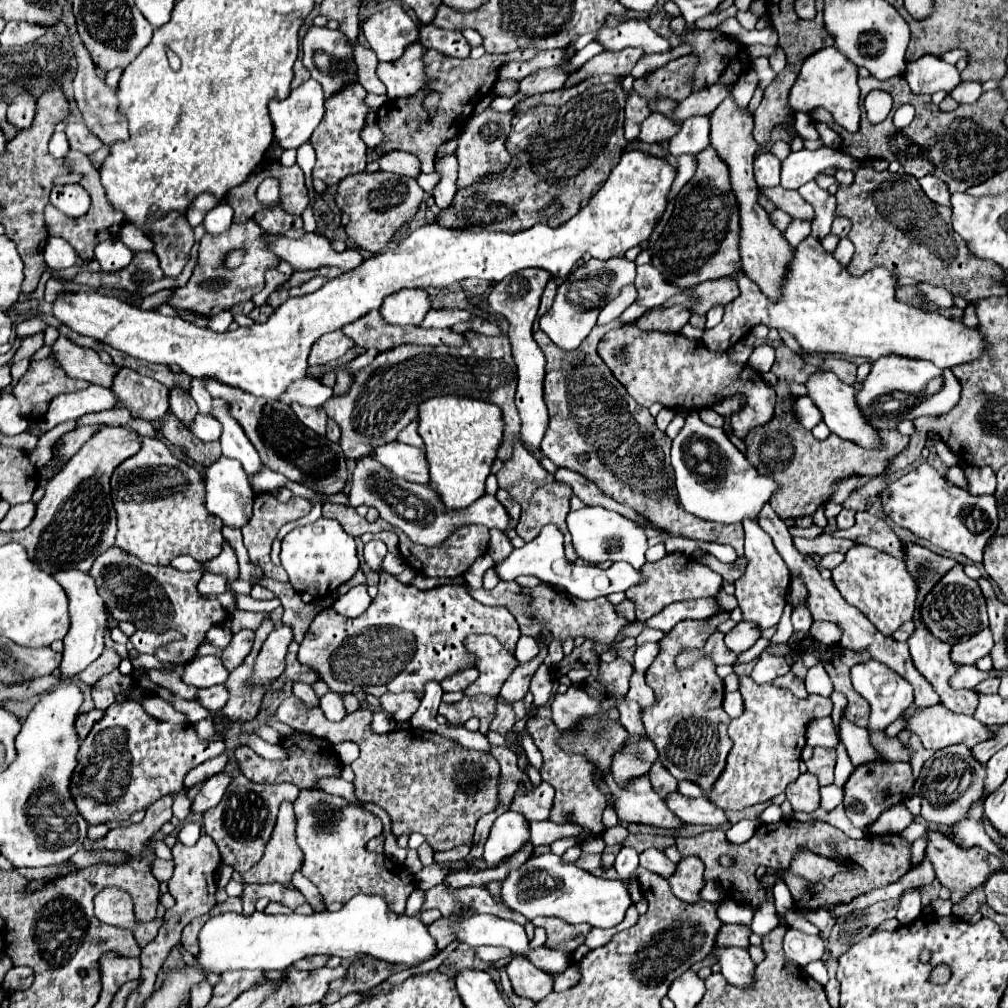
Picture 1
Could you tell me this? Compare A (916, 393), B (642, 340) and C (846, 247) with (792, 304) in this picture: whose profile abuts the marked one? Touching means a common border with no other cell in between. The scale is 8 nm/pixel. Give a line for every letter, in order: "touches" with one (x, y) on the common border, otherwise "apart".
A: touches (912, 358)
B: touches (710, 349)
C: touches (838, 261)

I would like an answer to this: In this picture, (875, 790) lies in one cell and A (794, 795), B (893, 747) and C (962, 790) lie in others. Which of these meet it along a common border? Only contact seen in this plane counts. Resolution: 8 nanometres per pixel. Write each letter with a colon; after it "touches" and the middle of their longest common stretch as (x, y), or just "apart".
A: touches (806, 811)
B: touches (896, 759)
C: touches (912, 785)

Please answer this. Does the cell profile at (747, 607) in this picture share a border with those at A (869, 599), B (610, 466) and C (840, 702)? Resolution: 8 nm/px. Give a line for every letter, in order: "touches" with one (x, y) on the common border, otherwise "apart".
A: apart
B: touches (744, 538)
C: apart

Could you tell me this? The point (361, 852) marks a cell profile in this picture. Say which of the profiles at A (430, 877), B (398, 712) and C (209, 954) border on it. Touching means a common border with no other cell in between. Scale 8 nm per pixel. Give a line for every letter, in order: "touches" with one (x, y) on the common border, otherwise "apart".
A: touches (415, 881)
B: apart
C: touches (376, 894)

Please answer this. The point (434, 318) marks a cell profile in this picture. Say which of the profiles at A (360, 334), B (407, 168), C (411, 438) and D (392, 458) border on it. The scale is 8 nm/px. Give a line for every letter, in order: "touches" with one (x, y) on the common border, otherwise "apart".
A: touches (434, 327)
B: apart
C: apart
D: apart

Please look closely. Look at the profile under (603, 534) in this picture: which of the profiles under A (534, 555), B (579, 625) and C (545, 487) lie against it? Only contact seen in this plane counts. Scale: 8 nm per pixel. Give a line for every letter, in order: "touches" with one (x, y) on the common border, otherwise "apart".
A: touches (628, 564)
B: apart
C: touches (566, 521)

